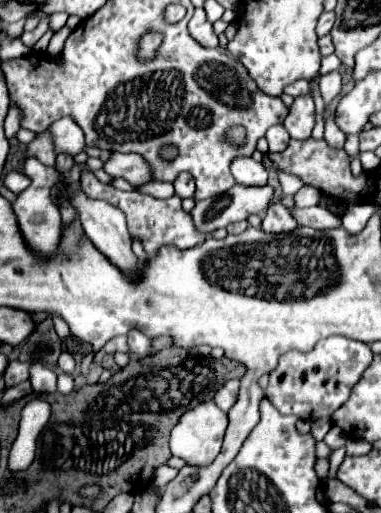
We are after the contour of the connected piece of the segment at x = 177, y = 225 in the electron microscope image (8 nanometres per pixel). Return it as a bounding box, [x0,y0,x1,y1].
[81,170,205,256]

